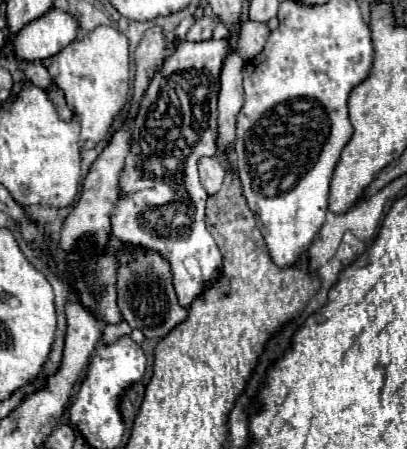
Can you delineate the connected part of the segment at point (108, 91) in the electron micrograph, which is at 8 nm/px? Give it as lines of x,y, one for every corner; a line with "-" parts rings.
98,26
92,32
84,34
82,40
74,40
60,54
44,60
42,64
50,72
52,82
64,92
68,108
78,118
78,124
82,128
82,132
80,132
80,146
84,150
96,148
100,140
108,138
108,130
112,128
114,120
118,118
118,114
122,112
122,108
128,102
128,92
130,92
130,52
128,52
128,38
122,32
118,32
116,28
112,28
112,26

